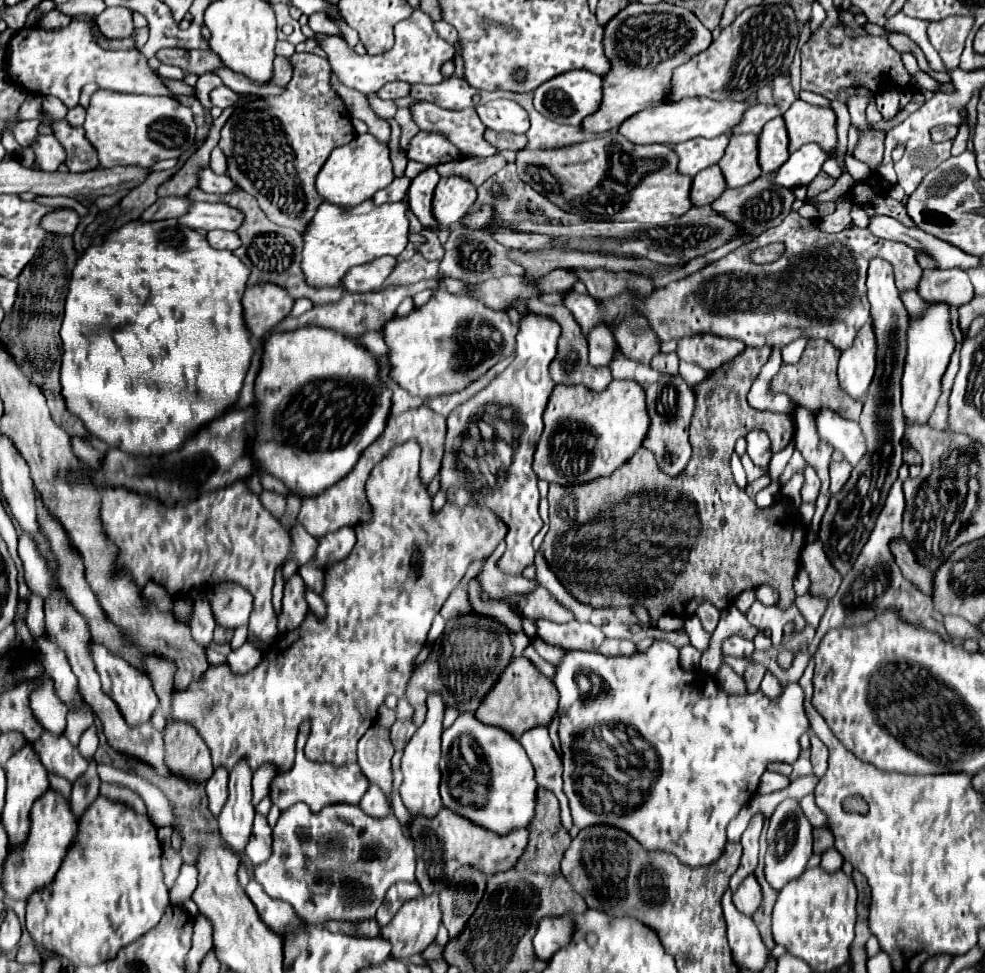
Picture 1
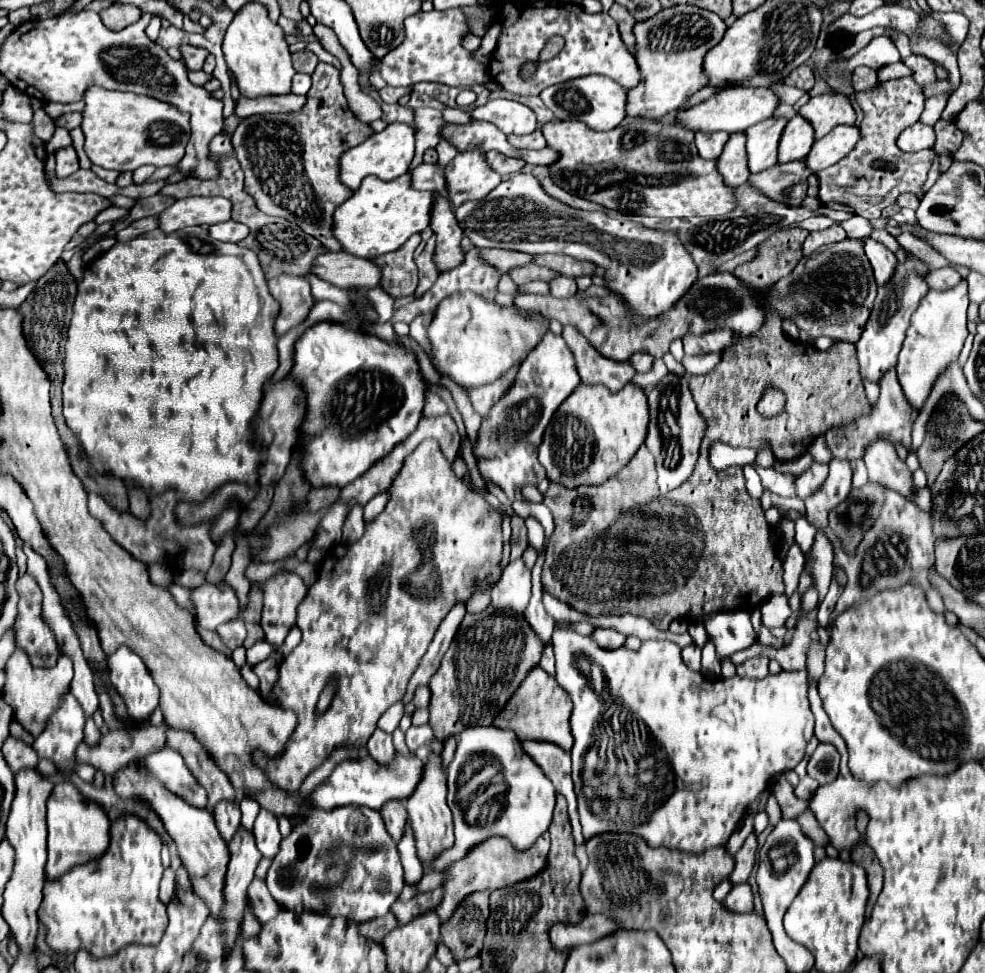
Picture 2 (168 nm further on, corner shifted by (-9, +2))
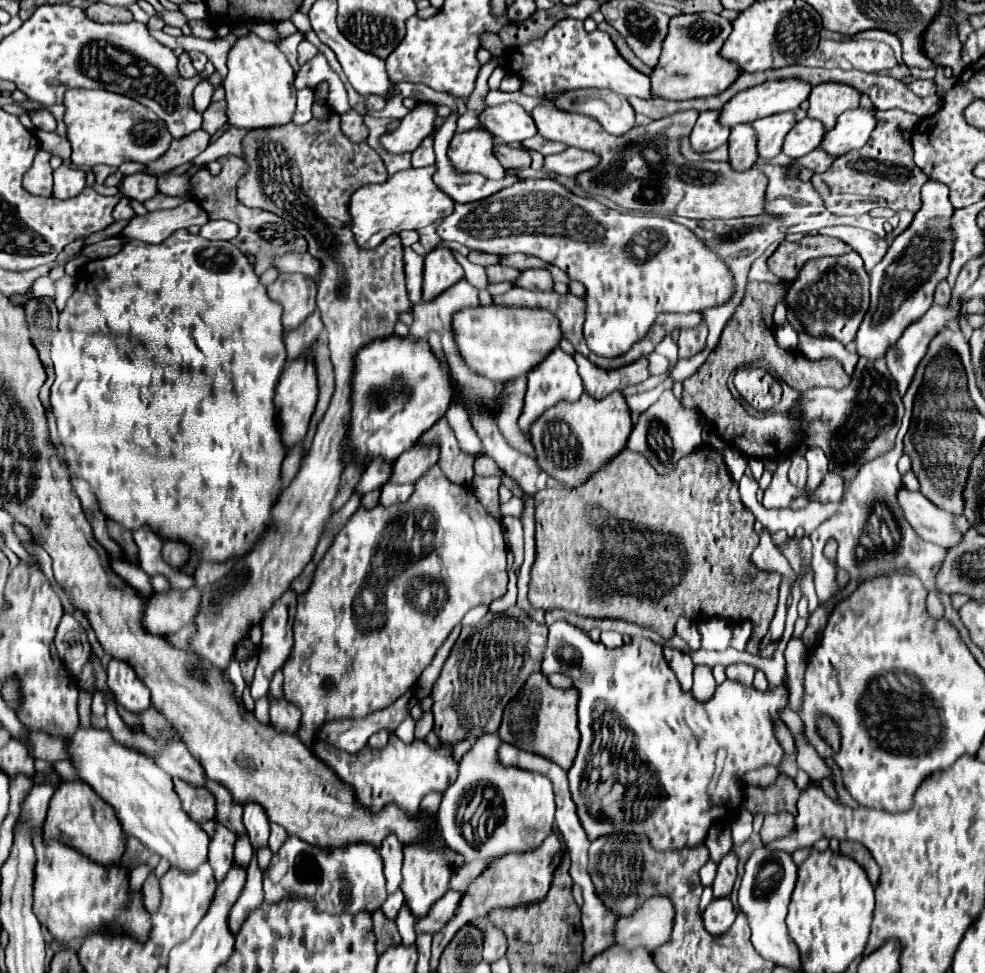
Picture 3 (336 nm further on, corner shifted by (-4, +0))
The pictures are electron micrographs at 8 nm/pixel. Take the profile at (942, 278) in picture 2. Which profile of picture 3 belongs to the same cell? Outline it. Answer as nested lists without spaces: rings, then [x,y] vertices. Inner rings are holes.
[[[940,282],[938,288],[936,288],[936,296],[934,296],[934,302],[936,304],[948,304],[950,302],[950,296],[952,296],[952,290],[948,286],[948,282]]]

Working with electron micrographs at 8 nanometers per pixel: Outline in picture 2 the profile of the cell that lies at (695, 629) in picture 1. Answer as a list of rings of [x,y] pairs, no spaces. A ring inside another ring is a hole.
[[[747,610],[711,614],[703,618],[703,624],[707,628],[707,634],[713,638],[717,646],[717,654],[721,658],[727,658],[755,644],[755,630]]]

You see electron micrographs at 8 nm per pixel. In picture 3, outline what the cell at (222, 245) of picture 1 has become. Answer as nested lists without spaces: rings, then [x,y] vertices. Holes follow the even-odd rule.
[[[208,220],[208,224],[200,228],[200,236],[206,240],[232,240],[236,234],[238,234],[238,226],[230,220]]]

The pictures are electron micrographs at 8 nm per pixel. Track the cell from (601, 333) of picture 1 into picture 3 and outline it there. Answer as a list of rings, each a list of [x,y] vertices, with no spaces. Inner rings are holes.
[[[656,352],[650,354],[650,372],[652,374],[668,374],[670,370],[672,370],[672,366],[670,366],[666,356],[656,354]]]

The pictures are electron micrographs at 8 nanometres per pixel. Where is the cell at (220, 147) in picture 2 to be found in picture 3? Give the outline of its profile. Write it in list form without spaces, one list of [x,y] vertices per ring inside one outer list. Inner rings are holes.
[[[196,130],[190,136],[184,138],[174,138],[170,142],[170,148],[166,150],[166,156],[162,156],[162,160],[152,160],[150,164],[146,164],[144,174],[162,174],[168,172],[180,164],[186,164],[190,160],[194,160],[200,152],[206,150],[206,146],[210,144],[210,134],[204,130]]]

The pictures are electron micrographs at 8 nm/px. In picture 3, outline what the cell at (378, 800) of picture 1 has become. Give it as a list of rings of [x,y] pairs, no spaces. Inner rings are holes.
[[[388,836],[380,846],[380,856],[384,860],[384,876],[386,876],[386,890],[392,894],[398,890],[402,882],[402,846],[396,836]]]

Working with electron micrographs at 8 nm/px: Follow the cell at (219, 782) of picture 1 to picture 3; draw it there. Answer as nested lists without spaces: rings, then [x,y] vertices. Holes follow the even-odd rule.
[[[216,824],[216,834],[210,840],[208,848],[208,864],[212,866],[216,880],[222,880],[222,876],[226,876],[226,872],[230,870],[230,864],[234,860],[234,842],[234,832],[224,828],[222,824]]]

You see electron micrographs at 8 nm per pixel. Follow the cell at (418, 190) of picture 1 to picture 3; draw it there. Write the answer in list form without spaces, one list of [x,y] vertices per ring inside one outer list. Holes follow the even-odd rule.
[[[438,246],[426,256],[424,262],[422,298],[434,300],[434,296],[440,296],[442,292],[446,292],[446,288],[454,286],[462,278],[464,278],[462,266],[454,260],[448,248]]]

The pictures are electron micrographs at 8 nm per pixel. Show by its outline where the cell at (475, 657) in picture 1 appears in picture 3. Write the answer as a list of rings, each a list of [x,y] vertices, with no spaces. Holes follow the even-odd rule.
[[[518,606],[498,614],[488,614],[476,626],[466,626],[460,632],[440,678],[434,682],[434,732],[442,742],[446,740],[448,744],[456,744],[464,738],[496,734],[506,704],[520,692],[532,672],[540,672],[542,650],[546,648],[548,634],[546,626],[534,622]]]

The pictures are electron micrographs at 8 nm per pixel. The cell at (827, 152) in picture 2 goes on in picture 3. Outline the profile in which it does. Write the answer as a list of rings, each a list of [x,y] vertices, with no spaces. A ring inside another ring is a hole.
[[[854,108],[844,112],[836,126],[826,132],[820,148],[832,156],[842,156],[850,150],[862,148],[876,128],[876,108]]]

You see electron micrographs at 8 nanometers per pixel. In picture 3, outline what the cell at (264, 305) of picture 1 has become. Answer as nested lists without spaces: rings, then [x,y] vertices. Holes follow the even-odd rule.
[[[282,274],[268,286],[268,296],[282,304],[282,324],[292,330],[316,310],[316,280],[302,274]]]

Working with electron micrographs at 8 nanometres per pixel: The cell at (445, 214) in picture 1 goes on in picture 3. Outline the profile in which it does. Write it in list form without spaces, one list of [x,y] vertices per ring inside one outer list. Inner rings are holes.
[[[472,128],[450,140],[448,156],[458,172],[478,172],[486,178],[504,178],[504,168],[494,156],[492,134],[486,128]]]

